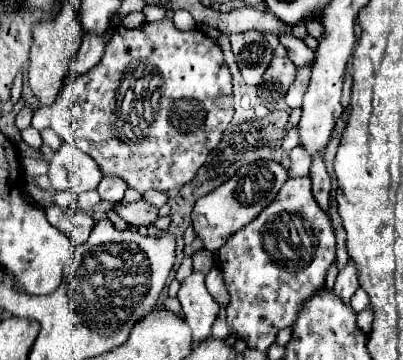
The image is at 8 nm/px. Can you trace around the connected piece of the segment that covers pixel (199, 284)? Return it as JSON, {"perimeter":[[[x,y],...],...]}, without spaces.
{"perimeter":[[[192,272],[192,276],[188,276],[182,282],[180,292],[178,292],[178,300],[182,304],[184,320],[192,328],[192,336],[194,336],[196,344],[200,340],[208,338],[210,328],[212,328],[216,314],[220,310],[216,300],[208,294],[204,280],[206,280],[204,274]]]}

